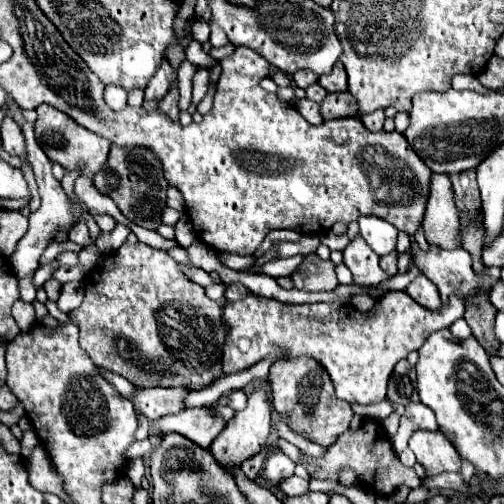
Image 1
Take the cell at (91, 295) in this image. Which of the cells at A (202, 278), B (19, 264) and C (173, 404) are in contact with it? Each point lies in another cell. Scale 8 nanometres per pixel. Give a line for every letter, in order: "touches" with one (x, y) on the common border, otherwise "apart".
A: touches (189, 279)
B: apart
C: touches (163, 386)

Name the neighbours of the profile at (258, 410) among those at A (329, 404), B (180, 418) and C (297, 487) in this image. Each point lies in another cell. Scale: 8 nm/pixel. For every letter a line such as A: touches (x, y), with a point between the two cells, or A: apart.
A: touches (270, 402)
B: touches (217, 435)
C: apart

